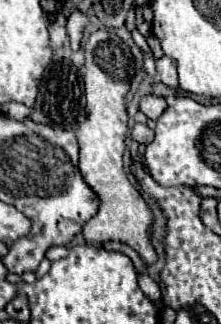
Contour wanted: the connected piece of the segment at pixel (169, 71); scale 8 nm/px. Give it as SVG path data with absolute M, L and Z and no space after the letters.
M168 56L158 58L156 60L156 70L158 70L156 78L162 84L166 84L170 88L178 88L178 72L176 72L176 64L174 64L172 58L168 58Z

